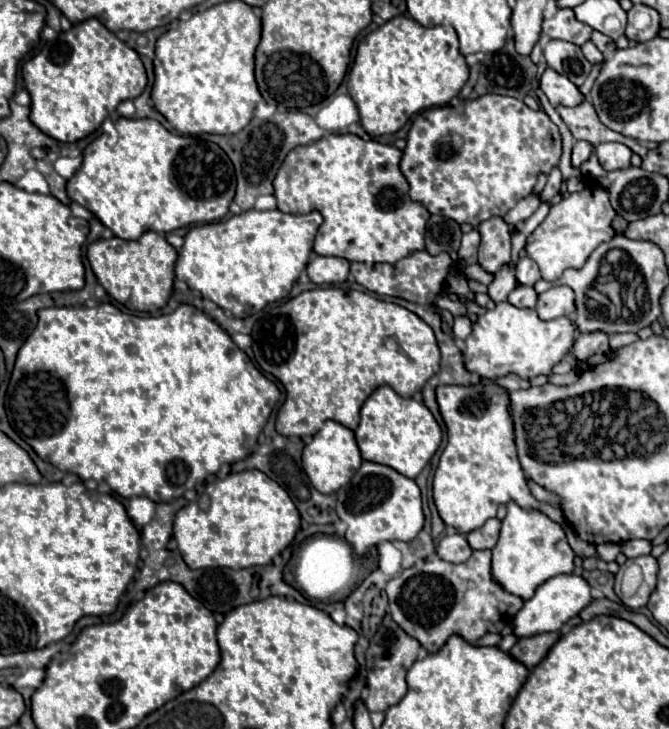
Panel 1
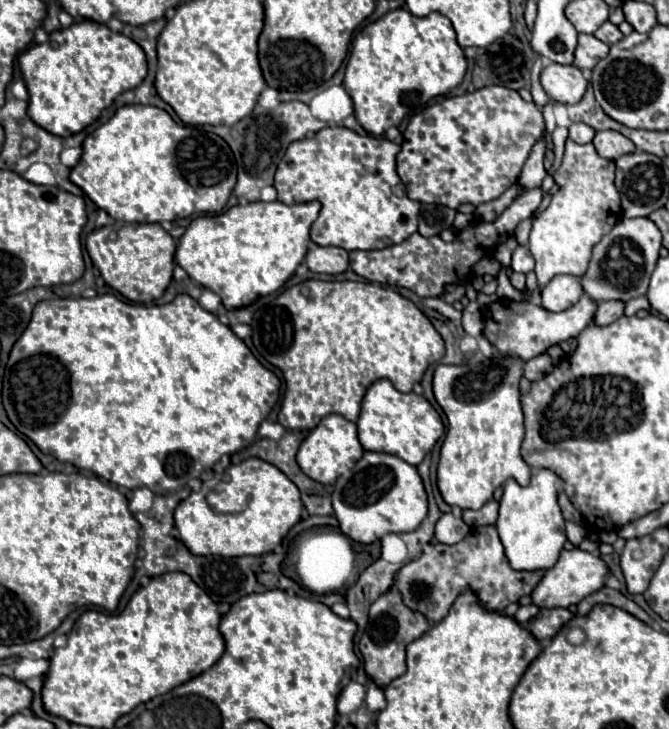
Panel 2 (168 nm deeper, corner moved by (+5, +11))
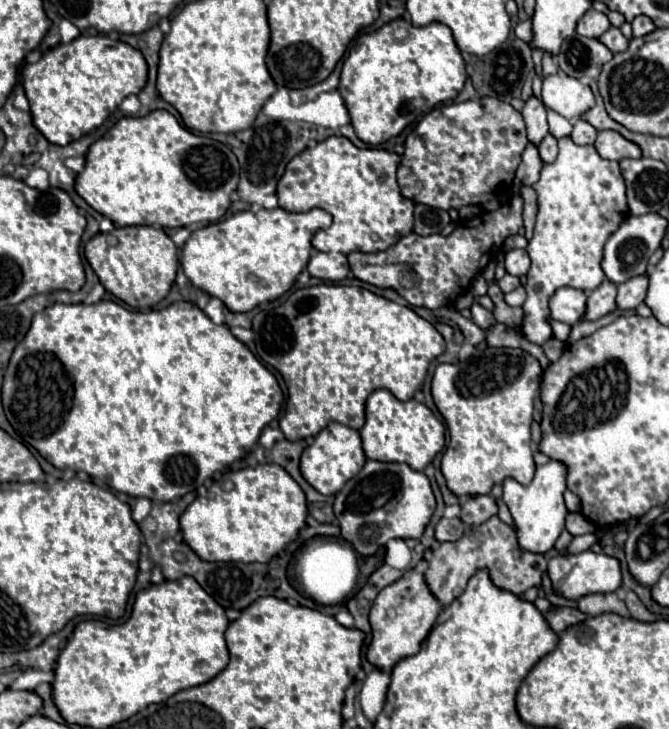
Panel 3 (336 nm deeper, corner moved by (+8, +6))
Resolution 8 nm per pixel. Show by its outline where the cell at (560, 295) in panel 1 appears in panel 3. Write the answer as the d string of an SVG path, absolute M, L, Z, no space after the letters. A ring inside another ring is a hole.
M559 288L549 302L551 316L553 316L553 320L573 326L583 318L585 306L587 306L585 302L587 302L587 294L583 290Z

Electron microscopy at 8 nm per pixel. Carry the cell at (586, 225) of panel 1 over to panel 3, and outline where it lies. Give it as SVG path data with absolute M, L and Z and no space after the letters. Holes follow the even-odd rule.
M569 136L559 140L559 156L551 164L543 164L539 180L533 184L537 192L537 222L533 238L527 244L527 254L531 258L531 268L527 274L527 298L523 304L523 320L521 332L533 344L545 344L551 336L551 314L549 314L549 300L557 288L569 286L579 290L595 290L603 280L603 246L607 238L617 230L617 226L629 216L629 206L625 202L625 180L621 178L619 162L605 160L597 154L595 146L577 146Z

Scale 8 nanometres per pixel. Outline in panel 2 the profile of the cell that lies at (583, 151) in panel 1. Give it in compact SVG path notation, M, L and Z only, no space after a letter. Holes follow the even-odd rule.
M572 123L568 129L568 139L576 141L576 143L590 143L594 139L596 131L592 127L588 127L586 123Z

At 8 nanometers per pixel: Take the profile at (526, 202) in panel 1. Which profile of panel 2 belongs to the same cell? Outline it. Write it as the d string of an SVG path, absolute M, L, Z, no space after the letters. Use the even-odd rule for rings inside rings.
M540 139L530 157L526 159L524 163L524 169L520 173L520 179L518 179L518 185L520 185L520 191L530 191L530 189L536 189L542 185L544 177L546 177L546 169L542 165L542 159L544 159L544 139Z

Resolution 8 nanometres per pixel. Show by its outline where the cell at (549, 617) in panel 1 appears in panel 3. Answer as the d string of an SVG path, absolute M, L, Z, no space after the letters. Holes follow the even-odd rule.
M585 550L581 554L573 554L573 556L553 556L553 558L549 558L547 564L549 564L549 578L553 582L555 594L561 594L561 596L573 598L573 600L579 600L585 594L617 592L623 582L621 562L603 552L595 554L591 550Z

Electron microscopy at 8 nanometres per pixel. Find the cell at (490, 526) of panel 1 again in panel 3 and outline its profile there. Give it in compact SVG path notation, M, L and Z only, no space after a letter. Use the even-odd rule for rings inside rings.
M469 496L461 504L461 520L465 524L483 524L497 514L497 502L493 496Z

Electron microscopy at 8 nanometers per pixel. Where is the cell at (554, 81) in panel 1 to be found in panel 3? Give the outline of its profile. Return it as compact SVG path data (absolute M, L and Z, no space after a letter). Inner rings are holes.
M555 74L543 78L543 102L549 110L563 118L579 118L595 106L595 96L589 86L583 86L577 78L567 74Z

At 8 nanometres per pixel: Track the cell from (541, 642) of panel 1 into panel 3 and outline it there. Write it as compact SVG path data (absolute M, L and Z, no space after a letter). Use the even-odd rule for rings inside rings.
M565 606L551 608L545 616L547 616L547 620L549 620L549 624L555 632L563 632L565 628L569 628L573 624L579 624L587 618L587 614L581 614L579 608L565 608Z

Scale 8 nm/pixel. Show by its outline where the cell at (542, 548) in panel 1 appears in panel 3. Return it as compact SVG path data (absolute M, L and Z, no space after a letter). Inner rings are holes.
M549 460L543 466L537 466L535 478L531 484L523 486L513 478L505 478L503 482L503 502L507 504L515 526L517 526L517 540L523 550L545 554L551 550L559 538L559 534L565 528L565 516L567 508L563 502L563 492L567 490L565 484L567 478L567 466L559 460Z

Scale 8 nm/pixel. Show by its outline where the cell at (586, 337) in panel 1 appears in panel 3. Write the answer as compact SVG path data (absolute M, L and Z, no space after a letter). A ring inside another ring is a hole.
M647 272L641 276L629 278L629 282L623 282L617 292L617 306L621 310L635 310L645 300L645 290L649 286Z

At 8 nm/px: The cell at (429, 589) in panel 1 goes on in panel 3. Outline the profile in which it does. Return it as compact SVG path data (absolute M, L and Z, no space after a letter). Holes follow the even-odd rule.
M493 516L489 522L483 522L479 526L467 526L465 534L457 542L443 542L429 560L425 580L441 604L451 604L453 598L465 590L471 574L475 574L479 568L489 568L491 580L495 580L499 588L523 594L531 586L541 586L541 576L547 570L547 560L541 554L521 550L521 546L517 546L515 530Z

